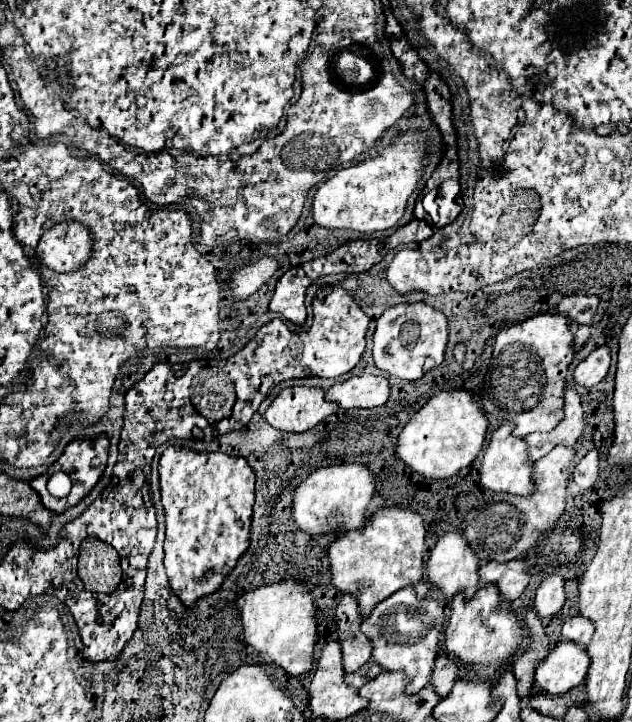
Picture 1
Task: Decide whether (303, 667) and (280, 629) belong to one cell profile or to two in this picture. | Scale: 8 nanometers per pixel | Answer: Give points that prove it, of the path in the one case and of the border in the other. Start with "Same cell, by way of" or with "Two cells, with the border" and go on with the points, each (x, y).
Same cell, by way of (293, 648)

